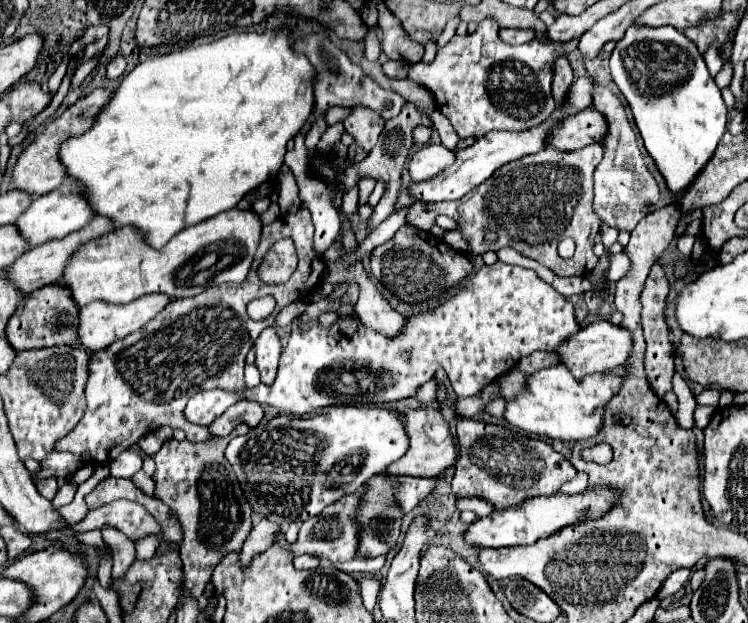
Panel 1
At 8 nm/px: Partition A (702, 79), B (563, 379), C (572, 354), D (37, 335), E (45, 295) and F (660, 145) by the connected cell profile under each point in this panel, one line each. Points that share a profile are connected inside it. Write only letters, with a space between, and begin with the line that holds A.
A F
B
C
D E

